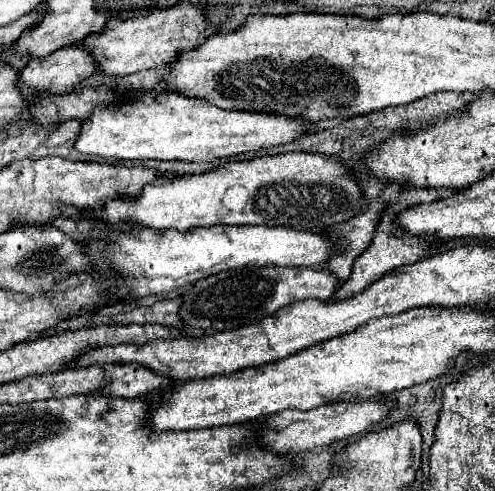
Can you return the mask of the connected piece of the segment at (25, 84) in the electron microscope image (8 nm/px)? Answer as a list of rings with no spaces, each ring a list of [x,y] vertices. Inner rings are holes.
[[[66,47],[66,49],[58,49],[56,53],[44,57],[44,59],[36,59],[32,57],[30,63],[20,71],[20,83],[18,87],[24,91],[26,97],[40,97],[40,93],[50,93],[50,95],[62,95],[62,93],[70,93],[76,89],[76,85],[80,85],[86,77],[90,77],[94,73],[94,61],[92,55],[80,47]]]

